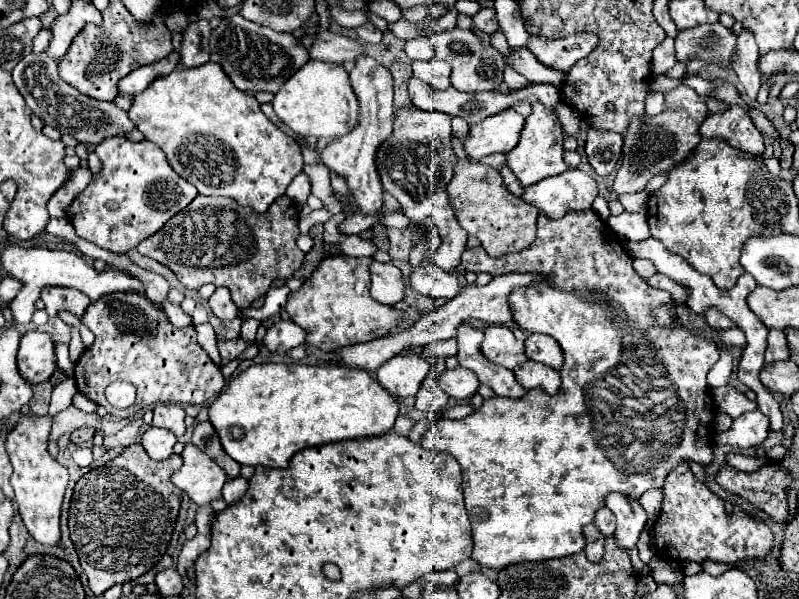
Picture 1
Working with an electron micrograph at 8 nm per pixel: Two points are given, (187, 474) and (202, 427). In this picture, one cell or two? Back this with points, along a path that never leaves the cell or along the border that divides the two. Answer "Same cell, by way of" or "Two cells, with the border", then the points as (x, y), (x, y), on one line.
Two cells, with the border (191, 443), (215, 460), (227, 473), (228, 479)

